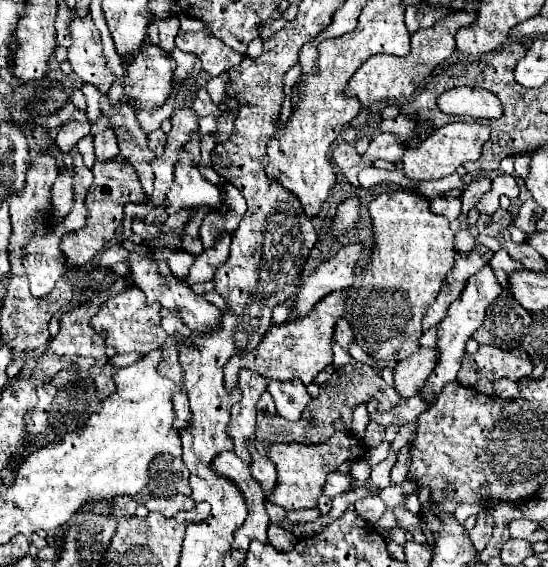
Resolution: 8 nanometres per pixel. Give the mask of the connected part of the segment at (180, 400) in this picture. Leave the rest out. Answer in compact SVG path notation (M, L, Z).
M182 386L182 392L174 396L174 410L176 410L176 422L178 426L188 424L190 420L190 408L188 408L188 398L186 398L186 388Z

